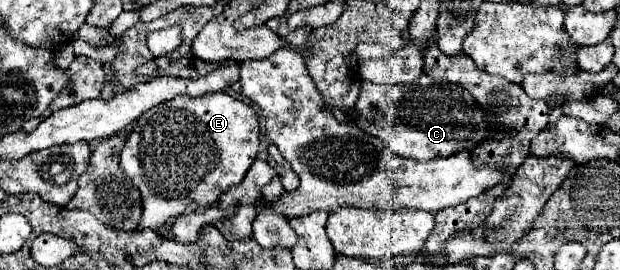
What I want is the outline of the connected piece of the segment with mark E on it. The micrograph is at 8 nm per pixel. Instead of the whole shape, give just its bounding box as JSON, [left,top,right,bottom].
[121,92,259,230]

